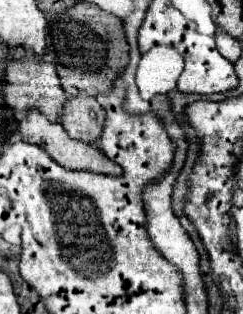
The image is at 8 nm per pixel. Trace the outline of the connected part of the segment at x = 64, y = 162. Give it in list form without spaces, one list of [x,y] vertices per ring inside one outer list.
[[[31,108],[27,110],[25,118],[19,122],[19,132],[23,136],[25,142],[29,144],[39,144],[57,164],[69,168],[69,170],[89,170],[89,172],[101,172],[101,174],[121,174],[121,168],[117,164],[113,164],[109,158],[105,158],[103,152],[99,152],[99,148],[95,148],[93,144],[85,144],[81,140],[71,138],[63,126],[59,122],[51,122],[45,118],[45,114],[41,114],[39,110]]]

